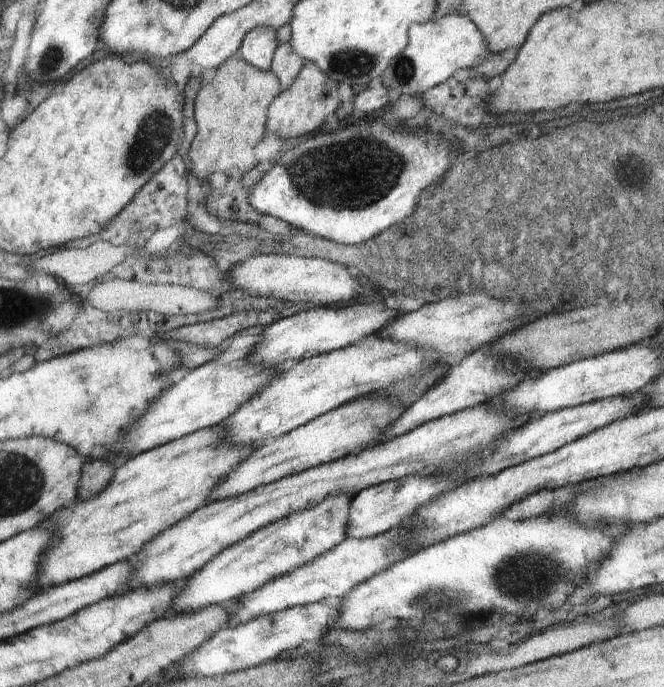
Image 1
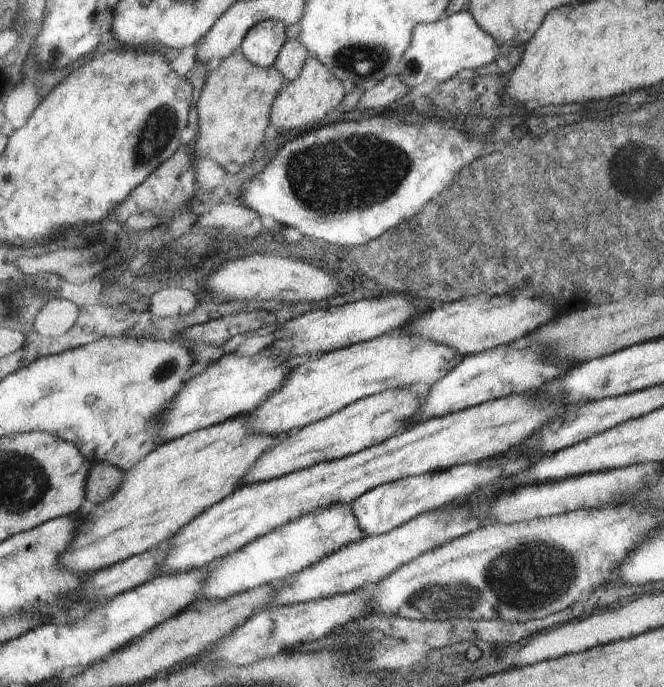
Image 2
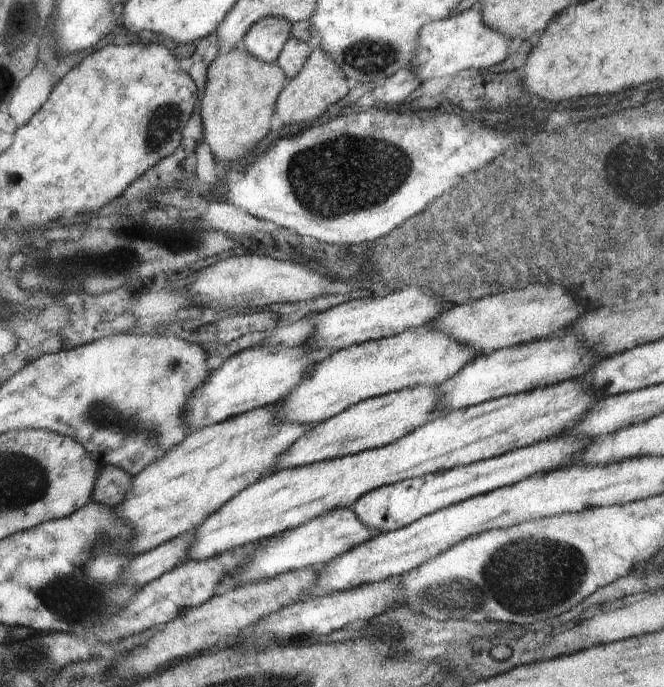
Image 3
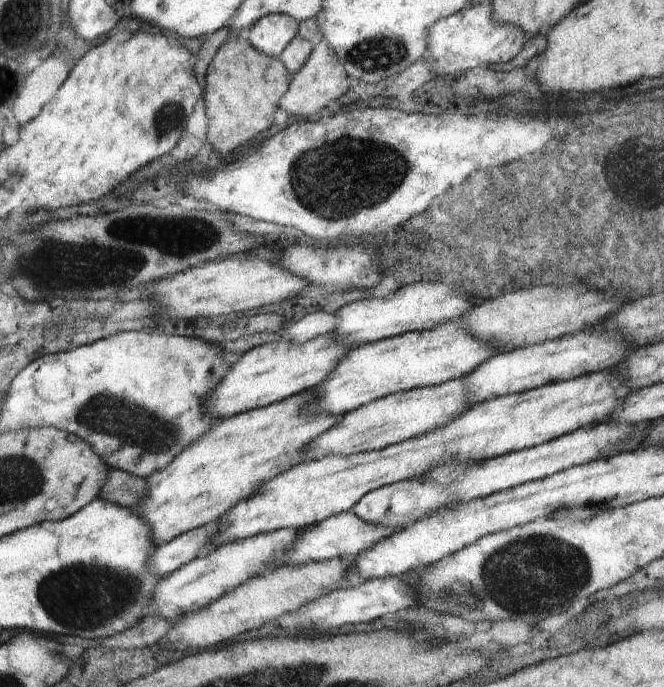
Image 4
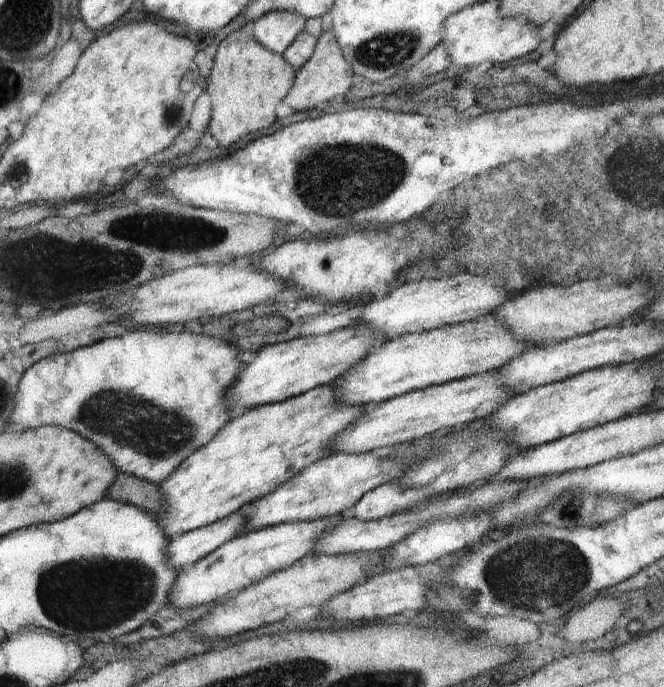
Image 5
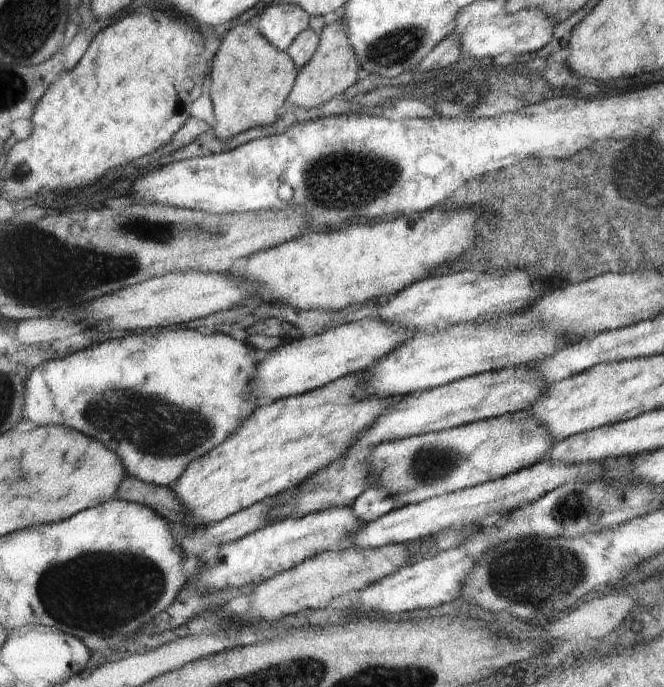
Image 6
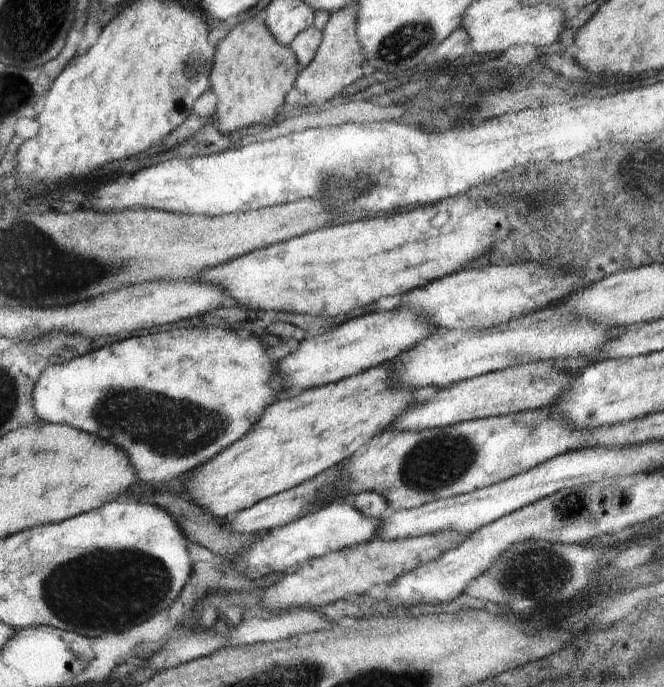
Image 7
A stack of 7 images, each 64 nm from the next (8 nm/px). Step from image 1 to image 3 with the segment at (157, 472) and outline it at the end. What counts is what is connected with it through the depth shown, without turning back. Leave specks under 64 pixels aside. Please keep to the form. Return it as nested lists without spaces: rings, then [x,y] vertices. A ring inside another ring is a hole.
[[[276,403],[200,427],[192,431],[177,447],[170,449],[160,460],[133,477],[133,485],[125,501],[114,509],[123,519],[133,524],[135,538],[128,550],[140,554],[190,531],[196,531],[210,515],[245,488],[278,471],[279,456],[288,451],[298,439],[308,435],[315,424],[318,424],[279,421],[278,414],[279,404]]]

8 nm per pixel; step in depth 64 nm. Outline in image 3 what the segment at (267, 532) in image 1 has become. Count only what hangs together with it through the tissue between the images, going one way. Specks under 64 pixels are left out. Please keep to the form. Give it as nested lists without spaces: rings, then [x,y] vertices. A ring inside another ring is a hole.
[[[351,508],[334,509],[333,512],[300,525],[298,528],[272,537],[268,542],[260,542],[261,546],[254,553],[251,563],[234,576],[235,586],[303,568],[324,567],[332,559],[345,555],[349,550],[373,539],[378,534],[380,532],[368,528]]]

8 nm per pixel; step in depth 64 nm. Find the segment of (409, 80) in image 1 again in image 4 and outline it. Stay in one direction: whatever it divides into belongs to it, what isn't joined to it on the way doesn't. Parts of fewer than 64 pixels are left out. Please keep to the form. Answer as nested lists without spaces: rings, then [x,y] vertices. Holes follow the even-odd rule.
[[[491,1],[466,6],[461,11],[437,20],[429,28],[429,47],[422,59],[428,59],[437,68],[436,76],[447,74],[455,77],[463,71],[471,71],[480,65],[508,62],[520,54],[526,44],[525,32],[518,25],[494,20]]]

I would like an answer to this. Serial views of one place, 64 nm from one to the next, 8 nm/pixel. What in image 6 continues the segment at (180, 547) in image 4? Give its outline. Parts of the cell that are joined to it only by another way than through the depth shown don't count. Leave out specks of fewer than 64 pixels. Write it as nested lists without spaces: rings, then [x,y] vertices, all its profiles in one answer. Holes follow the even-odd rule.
[[[277,496],[257,502],[224,520],[200,528],[193,535],[186,534],[182,525],[172,526],[172,534],[177,538],[185,558],[201,555],[212,546],[222,546],[234,542],[258,529],[274,524],[280,510]]]

